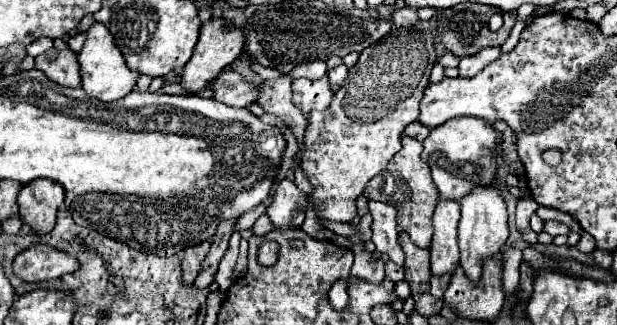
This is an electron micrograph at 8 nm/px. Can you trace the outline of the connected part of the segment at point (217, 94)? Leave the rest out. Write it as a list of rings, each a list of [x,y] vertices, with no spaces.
[[[234,70],[222,72],[212,86],[214,98],[234,108],[248,108],[258,100],[258,86]]]

